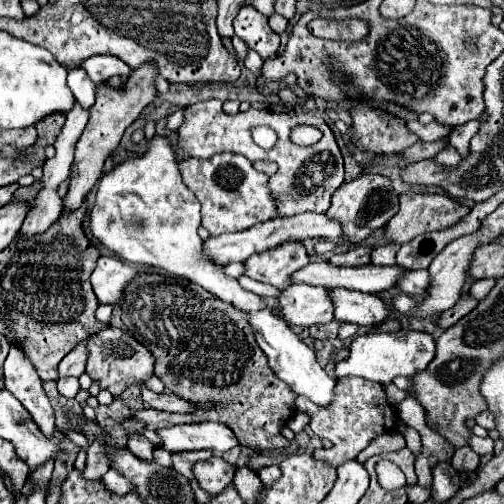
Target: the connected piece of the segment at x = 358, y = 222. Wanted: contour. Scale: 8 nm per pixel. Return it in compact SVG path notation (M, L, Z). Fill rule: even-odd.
M362 174L352 182L344 182L332 194L332 206L328 210L330 218L344 224L344 238L350 242L364 240L370 232L382 228L398 212L398 194L392 188L392 180L382 174Z

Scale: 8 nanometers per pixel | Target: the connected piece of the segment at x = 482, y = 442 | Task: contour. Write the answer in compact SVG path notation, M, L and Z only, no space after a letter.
M472 436L472 438L470 438L470 448L472 448L474 452L478 452L480 456L494 454L494 440L492 440L492 438L478 438L478 436Z

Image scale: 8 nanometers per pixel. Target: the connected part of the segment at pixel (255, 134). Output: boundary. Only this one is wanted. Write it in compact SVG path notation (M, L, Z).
M268 126L252 128L252 137L264 149L271 149L276 143L276 134Z

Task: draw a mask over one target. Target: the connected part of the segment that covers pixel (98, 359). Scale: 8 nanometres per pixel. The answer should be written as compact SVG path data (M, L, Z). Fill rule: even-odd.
M108 326L106 330L90 336L86 344L90 348L86 372L90 374L92 380L100 380L102 388L110 390L112 396L120 396L130 384L144 384L146 380L150 380L150 376L154 376L152 352L144 344L140 344L134 336L126 334L120 328Z

